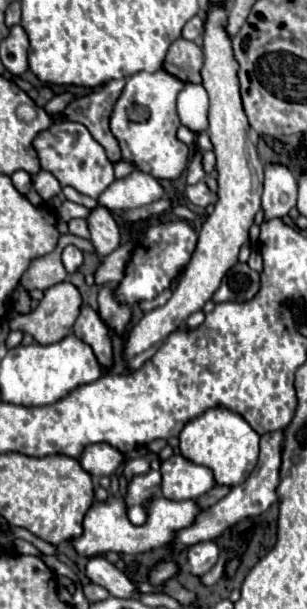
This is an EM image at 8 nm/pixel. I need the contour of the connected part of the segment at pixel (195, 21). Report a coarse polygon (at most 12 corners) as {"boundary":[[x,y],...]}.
{"boundary":[[202,18],[186,22],[182,38],[198,40],[204,30]]}

